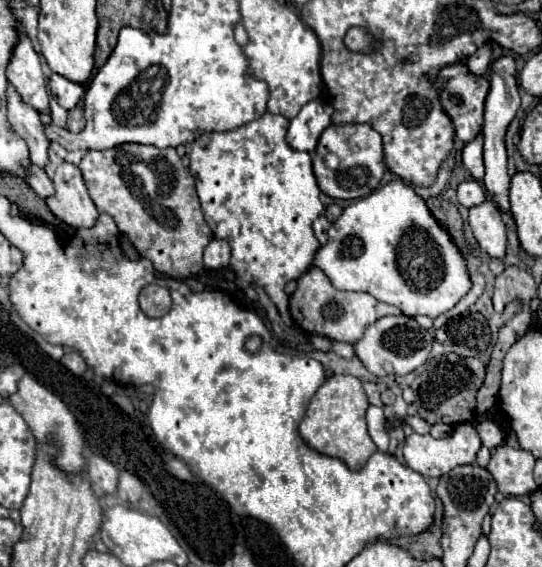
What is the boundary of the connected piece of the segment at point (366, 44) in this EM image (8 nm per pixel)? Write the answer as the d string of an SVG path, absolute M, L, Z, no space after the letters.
M350 28L344 42L350 50L356 50L356 52L370 52L372 48L372 38L364 28Z

